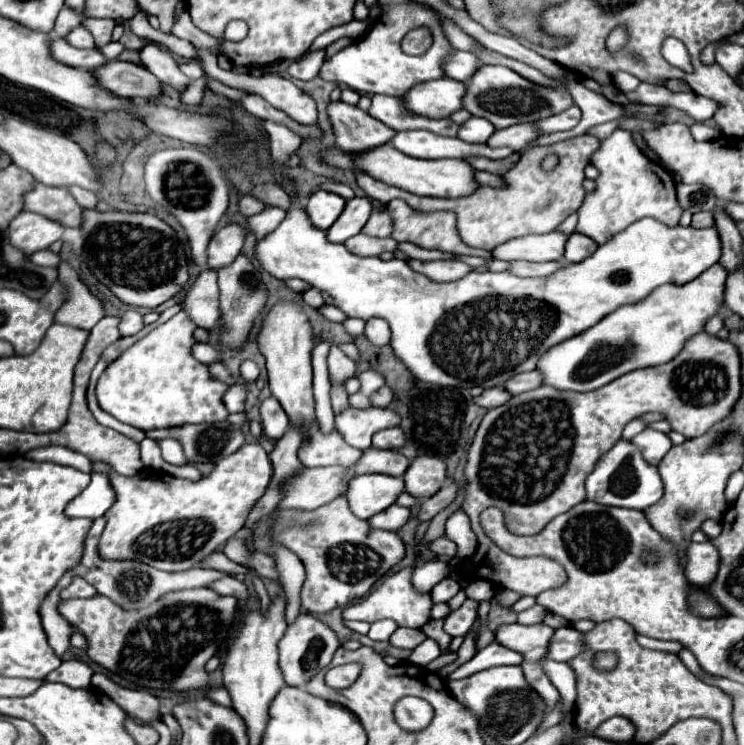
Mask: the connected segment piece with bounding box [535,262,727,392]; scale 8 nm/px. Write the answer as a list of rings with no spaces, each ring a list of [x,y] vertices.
[[[717,262],[713,264],[709,270],[705,270],[701,276],[697,276],[695,280],[691,280],[689,284],[677,286],[677,284],[663,284],[659,288],[655,288],[647,298],[635,302],[635,304],[625,304],[619,306],[615,312],[607,314],[605,318],[601,318],[595,326],[591,326],[589,330],[559,342],[557,346],[549,348],[545,354],[541,354],[541,358],[537,360],[537,372],[541,372],[543,376],[543,384],[545,386],[553,386],[557,390],[573,390],[573,392],[589,392],[589,390],[597,390],[609,382],[613,382],[615,378],[637,370],[637,368],[647,368],[647,366],[657,366],[657,364],[665,364],[669,362],[675,354],[679,354],[679,350],[683,348],[685,340],[697,332],[703,330],[703,324],[707,318],[715,316],[723,304],[723,288],[725,288],[725,278],[727,278],[727,270]]]

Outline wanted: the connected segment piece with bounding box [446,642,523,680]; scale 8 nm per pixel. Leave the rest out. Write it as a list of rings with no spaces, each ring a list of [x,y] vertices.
[[[493,642],[487,648],[479,650],[469,664],[463,664],[446,679],[459,680],[471,676],[471,674],[475,674],[479,670],[493,668],[493,666],[521,666],[521,664],[523,664],[523,656],[521,654],[517,654],[517,652],[509,650],[509,648]]]

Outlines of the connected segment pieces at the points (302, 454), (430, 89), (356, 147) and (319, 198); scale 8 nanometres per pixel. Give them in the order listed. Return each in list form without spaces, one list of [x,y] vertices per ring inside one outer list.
[[[317,426],[311,430],[311,440],[307,446],[299,448],[299,460],[303,466],[317,468],[320,466],[347,466],[353,468],[363,456],[361,450],[349,446],[339,432],[321,434]]]
[[[441,78],[413,86],[405,96],[401,96],[401,100],[405,108],[417,116],[447,118],[461,108],[463,94],[465,84],[451,78]]]
[[[331,102],[327,112],[337,136],[337,146],[345,154],[359,154],[371,148],[379,148],[391,142],[397,134],[393,128],[375,122],[375,118],[369,118],[367,112],[345,102]]]
[[[317,190],[311,194],[309,198],[309,204],[307,204],[307,214],[309,214],[309,220],[321,228],[321,230],[327,230],[331,228],[331,224],[339,218],[339,214],[343,212],[345,208],[345,200],[333,192],[325,192],[325,190]]]

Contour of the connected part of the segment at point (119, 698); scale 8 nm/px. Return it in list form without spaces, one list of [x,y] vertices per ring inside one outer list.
[[[95,674],[91,684],[97,686],[109,698],[113,698],[129,714],[129,718],[141,718],[145,722],[159,720],[157,700],[149,698],[149,692],[123,688],[123,686],[115,684],[111,678],[107,678],[105,674]]]

